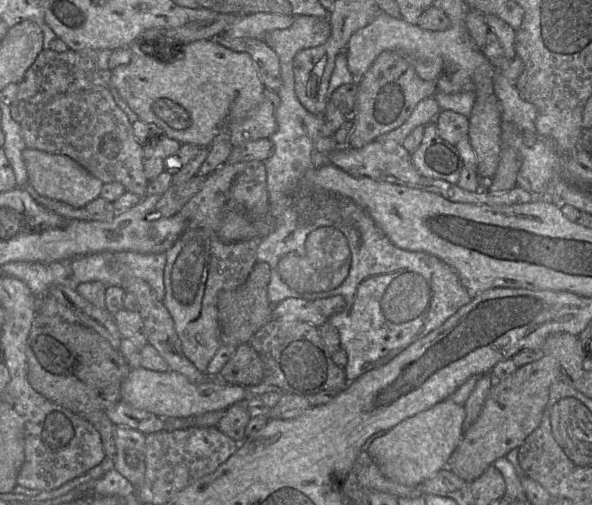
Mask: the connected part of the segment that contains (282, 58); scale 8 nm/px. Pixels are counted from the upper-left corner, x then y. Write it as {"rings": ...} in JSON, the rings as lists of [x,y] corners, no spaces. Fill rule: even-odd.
{"rings":[[[296,16],[291,26],[270,31],[262,39],[278,56],[281,85],[277,90],[280,97],[276,110],[277,129],[269,138],[273,151],[263,162],[269,214],[275,221],[275,228],[262,239],[256,258],[270,267],[267,296],[273,305],[290,297],[315,300],[341,295],[345,299],[344,309],[328,318],[328,321],[338,330],[340,347],[347,353],[347,364],[343,369],[349,383],[367,371],[388,363],[409,345],[441,326],[472,299],[451,266],[434,255],[398,248],[369,214],[352,200],[323,190],[302,188],[303,175],[310,169],[329,164],[329,155],[340,146],[333,136],[322,134],[322,115],[310,113],[298,100],[294,87],[293,59],[300,50],[325,43],[330,34],[331,26],[327,19]]]}

